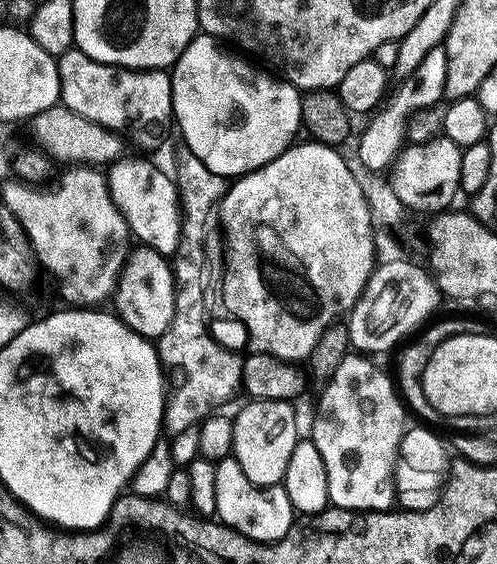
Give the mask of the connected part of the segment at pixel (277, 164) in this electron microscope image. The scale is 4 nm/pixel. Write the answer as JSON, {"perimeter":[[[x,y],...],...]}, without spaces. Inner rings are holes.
{"perimeter":[[[294,143],[261,168],[236,177],[219,200],[221,232],[225,235],[221,300],[226,310],[245,327],[249,335],[248,351],[253,354],[258,348],[305,348],[310,356],[320,336],[355,306],[375,267],[375,231],[363,190],[347,170],[345,157],[336,147],[308,143]],[[289,264],[301,264],[301,268],[317,264],[321,272],[313,272],[313,276],[309,272],[305,276],[289,276]],[[289,280],[313,280],[313,284],[325,284],[325,288],[317,288],[317,292],[289,288]]]}

